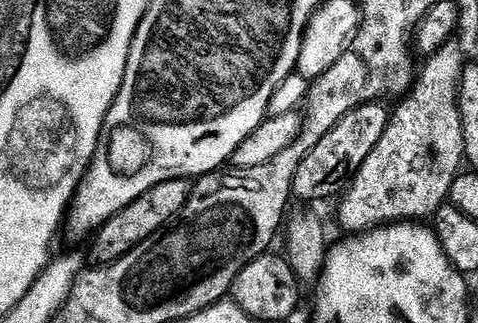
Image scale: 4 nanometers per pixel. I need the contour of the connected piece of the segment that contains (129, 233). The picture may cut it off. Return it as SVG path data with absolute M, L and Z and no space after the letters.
M176 178L163 184L155 184L155 188L143 192L143 196L127 204L118 214L111 215L106 222L101 223L97 232L97 243L93 246L93 252L98 258L96 261L101 264L117 262L123 256L127 256L127 252L143 244L143 240L155 236L155 232L162 230L177 217L177 213L193 195L193 187L194 183L187 178Z

